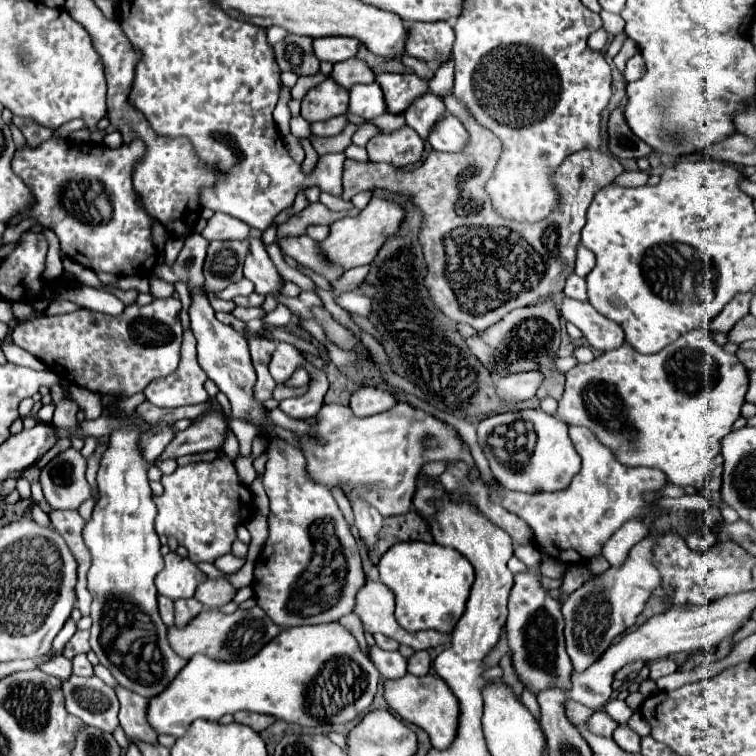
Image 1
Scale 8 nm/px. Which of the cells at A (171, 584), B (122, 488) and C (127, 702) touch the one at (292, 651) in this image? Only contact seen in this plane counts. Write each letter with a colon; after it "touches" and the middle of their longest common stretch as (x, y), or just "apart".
A: apart
B: touches (170, 681)
C: touches (146, 719)

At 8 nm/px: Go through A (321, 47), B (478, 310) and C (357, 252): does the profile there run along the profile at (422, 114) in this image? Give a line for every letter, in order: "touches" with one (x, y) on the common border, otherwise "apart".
A: apart
B: touches (444, 105)
C: apart

